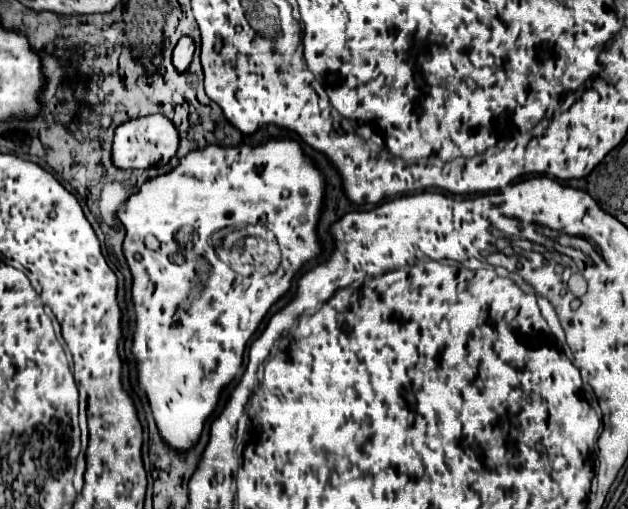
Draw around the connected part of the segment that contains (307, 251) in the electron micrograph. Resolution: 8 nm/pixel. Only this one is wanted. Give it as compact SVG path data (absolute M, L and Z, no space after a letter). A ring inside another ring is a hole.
M270 140L262 146L206 146L204 150L190 152L170 174L148 180L138 194L128 198L126 210L120 212L120 222L126 228L124 256L134 276L134 356L138 362L138 380L148 394L162 438L174 450L186 452L198 442L204 422L218 404L222 388L236 378L242 366L246 342L260 326L270 306L290 290L290 282L300 266L318 256L320 244L316 238L316 224L324 202L324 188L322 174L312 160L304 156L298 142ZM262 214L266 214L268 230L274 232L278 240L282 262L278 270L266 278L240 276L216 256L210 238L220 228L232 224L257 224ZM198 268L206 278L202 288L198 288L196 282Z

